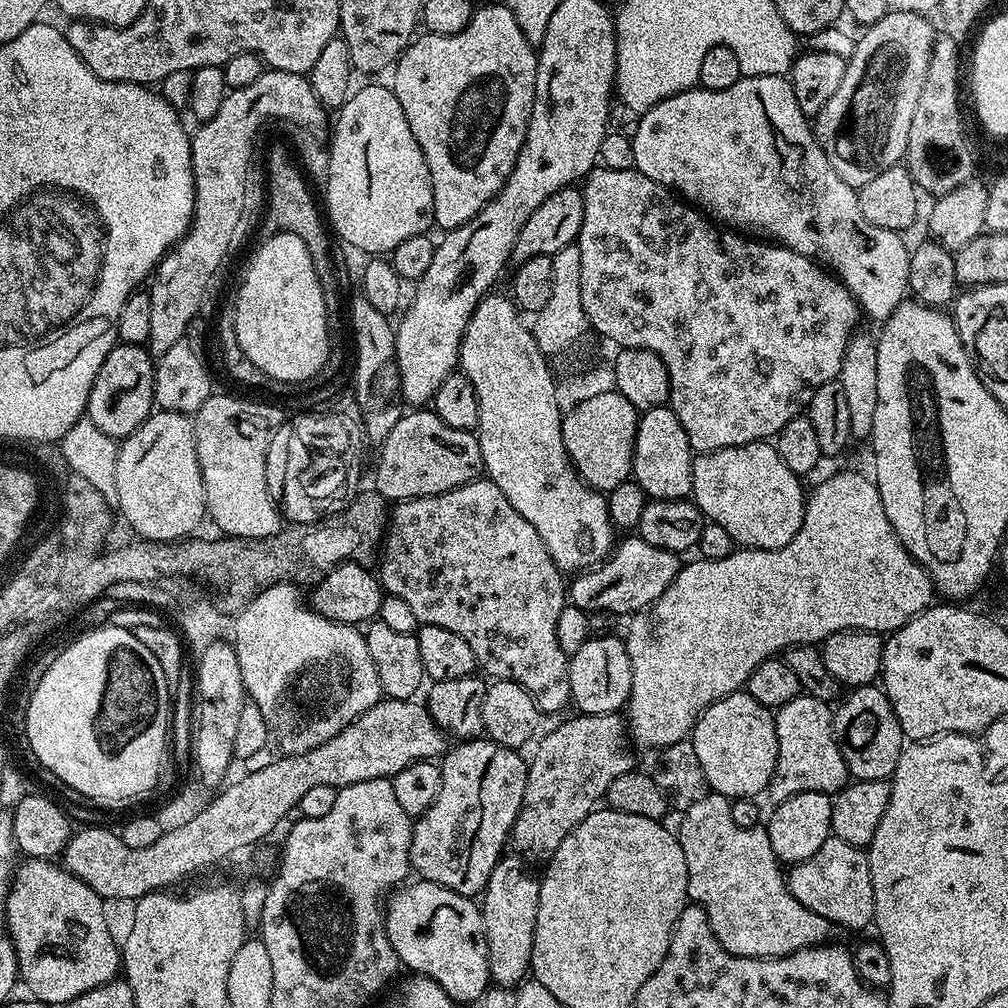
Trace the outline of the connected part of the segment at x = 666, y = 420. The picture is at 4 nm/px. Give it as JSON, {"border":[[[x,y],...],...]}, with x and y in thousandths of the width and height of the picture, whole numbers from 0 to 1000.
{"border":[[[666,404],[642,406],[631,418],[631,438],[627,451],[627,472],[637,482],[640,493],[649,496],[677,496],[687,490],[688,449],[677,427],[677,419]]]}

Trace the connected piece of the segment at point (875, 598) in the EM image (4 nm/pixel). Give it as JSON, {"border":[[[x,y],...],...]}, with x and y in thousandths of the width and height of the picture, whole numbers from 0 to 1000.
{"border":[[[829,468],[826,472],[819,473],[807,488],[805,485],[798,501],[796,522],[792,530],[788,530],[788,534],[780,542],[768,546],[734,544],[725,548],[720,554],[711,556],[690,554],[688,560],[680,559],[669,573],[669,577],[665,577],[663,584],[644,603],[630,608],[622,616],[624,617],[623,631],[618,632],[618,637],[625,649],[625,665],[627,666],[627,680],[621,699],[622,729],[628,739],[636,738],[639,742],[650,742],[650,744],[663,742],[666,738],[675,735],[682,735],[693,716],[695,708],[708,696],[735,686],[741,680],[744,669],[757,655],[773,652],[781,643],[787,643],[793,639],[813,640],[820,631],[828,627],[884,629],[922,602],[926,598],[925,591],[927,592],[927,580],[920,565],[901,549],[899,542],[895,542],[895,538],[887,530],[883,522],[883,514],[879,514],[879,506],[875,506],[875,494],[871,490],[868,479],[862,473],[860,476],[853,468]]]}

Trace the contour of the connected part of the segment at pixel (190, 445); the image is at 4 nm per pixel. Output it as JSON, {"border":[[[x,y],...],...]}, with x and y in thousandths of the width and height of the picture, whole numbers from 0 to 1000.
{"border":[[[152,408],[151,412],[145,415],[145,419],[137,423],[137,427],[133,427],[118,438],[117,443],[119,446],[115,467],[117,494],[113,500],[118,511],[120,508],[124,518],[135,527],[134,531],[144,536],[160,538],[178,538],[189,533],[193,529],[190,527],[204,516],[202,479],[200,466],[196,462],[191,414],[182,409]]]}

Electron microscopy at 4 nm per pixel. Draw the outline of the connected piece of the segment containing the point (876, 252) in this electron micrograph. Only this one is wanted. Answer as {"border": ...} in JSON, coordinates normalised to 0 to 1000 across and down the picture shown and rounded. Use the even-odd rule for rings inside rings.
{"border":[[[735,75],[732,81],[728,81],[728,85],[724,85],[720,89],[704,89],[689,85],[683,91],[669,93],[667,96],[653,101],[647,108],[636,114],[631,121],[631,132],[626,132],[625,135],[628,161],[631,170],[641,173],[641,177],[653,181],[659,187],[666,187],[680,199],[689,203],[695,211],[701,212],[707,219],[713,220],[723,227],[735,232],[745,232],[747,235],[757,236],[762,240],[769,240],[797,254],[805,254],[807,258],[828,271],[831,277],[845,289],[845,294],[853,303],[858,314],[862,313],[865,317],[876,319],[883,315],[883,312],[887,312],[887,308],[892,302],[897,301],[903,290],[901,285],[903,246],[902,243],[897,243],[898,235],[894,231],[875,228],[871,224],[859,220],[859,215],[855,213],[850,188],[835,181],[835,177],[831,177],[827,165],[823,165],[815,145],[810,139],[810,132],[803,116],[796,113],[796,109],[792,105],[792,97],[788,97],[785,78],[778,75]]]}

